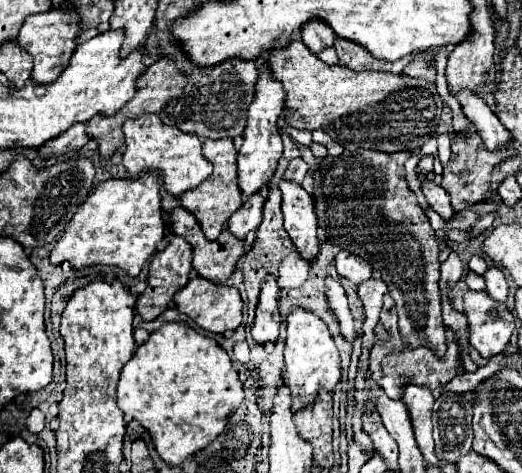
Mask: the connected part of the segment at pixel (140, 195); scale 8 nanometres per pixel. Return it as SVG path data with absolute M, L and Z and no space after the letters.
M142 173L136 179L108 179L76 211L68 229L52 249L50 261L54 265L70 261L74 269L96 263L116 265L136 277L162 241L164 229L160 177L156 173Z

